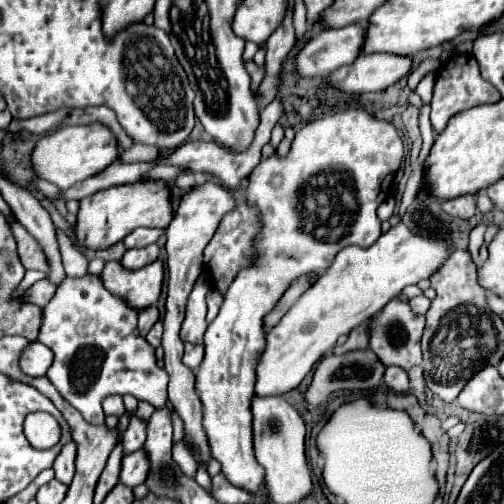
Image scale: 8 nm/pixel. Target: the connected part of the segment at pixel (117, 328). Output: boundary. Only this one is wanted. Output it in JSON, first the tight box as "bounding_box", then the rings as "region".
{"bounding_box":[38,275,168,413],"region":[[[86,275],[82,279],[66,277],[64,283],[60,283],[50,303],[44,307],[38,341],[54,353],[54,363],[46,377],[72,407],[100,413],[104,397],[126,393],[154,407],[166,405],[168,373],[164,367],[158,367],[154,347],[140,337],[136,319],[138,313],[120,297],[110,295],[98,275]]]}

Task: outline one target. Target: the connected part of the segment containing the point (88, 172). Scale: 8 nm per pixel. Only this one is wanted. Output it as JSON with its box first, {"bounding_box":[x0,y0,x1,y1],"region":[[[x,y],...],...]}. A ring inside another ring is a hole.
{"bounding_box":[32,125,120,189],"region":[[[76,125],[42,137],[32,151],[32,167],[40,179],[54,183],[60,189],[68,189],[70,185],[100,173],[100,169],[114,163],[118,155],[120,151],[116,151],[116,139],[112,139],[112,133],[106,127]]]}

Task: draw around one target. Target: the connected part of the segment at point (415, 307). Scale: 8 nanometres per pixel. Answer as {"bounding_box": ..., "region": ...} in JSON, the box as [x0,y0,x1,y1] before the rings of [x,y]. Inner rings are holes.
{"bounding_box":[410,295,430,315],"region":[[[424,295],[414,297],[414,299],[410,299],[410,307],[412,307],[412,311],[414,311],[416,315],[426,315],[428,309],[430,309],[430,299],[424,297]]]}

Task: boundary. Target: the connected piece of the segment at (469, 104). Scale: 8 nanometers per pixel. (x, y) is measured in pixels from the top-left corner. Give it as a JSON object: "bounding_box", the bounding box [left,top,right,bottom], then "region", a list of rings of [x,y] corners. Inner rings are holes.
{"bounding_box":[430,53,502,133],"region":[[[456,53],[456,59],[448,59],[440,67],[440,73],[436,75],[434,97],[432,97],[432,113],[430,113],[432,127],[440,133],[446,127],[448,119],[454,117],[456,113],[472,109],[472,107],[482,105],[482,103],[496,103],[500,99],[502,99],[502,95],[496,91],[496,87],[492,87],[492,83],[488,83],[480,77],[476,59],[470,53]],[[486,91],[488,91],[488,99],[486,99]]]}

